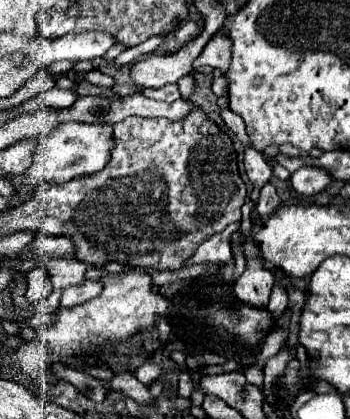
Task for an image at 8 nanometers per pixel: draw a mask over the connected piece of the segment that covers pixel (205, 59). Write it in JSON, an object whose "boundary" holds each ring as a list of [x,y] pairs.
{"boundary":[[[216,33],[208,41],[208,45],[202,49],[200,57],[195,59],[192,66],[194,70],[202,66],[210,66],[226,73],[230,67],[230,41],[228,41],[228,37],[224,37],[224,33]]]}

